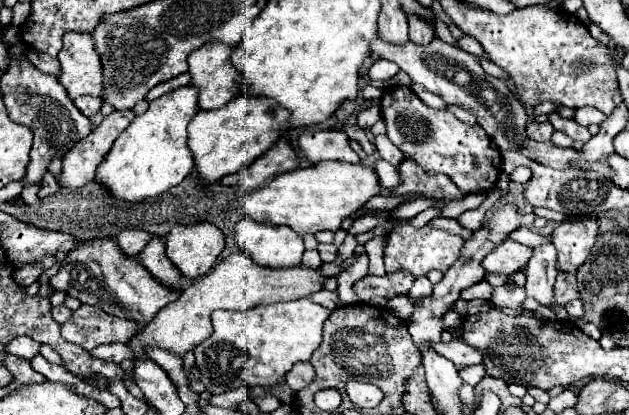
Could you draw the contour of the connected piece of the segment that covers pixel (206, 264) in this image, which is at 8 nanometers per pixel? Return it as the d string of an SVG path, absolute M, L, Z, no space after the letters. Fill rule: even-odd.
M208 222L174 226L166 236L166 256L188 280L208 274L222 248L224 234Z

